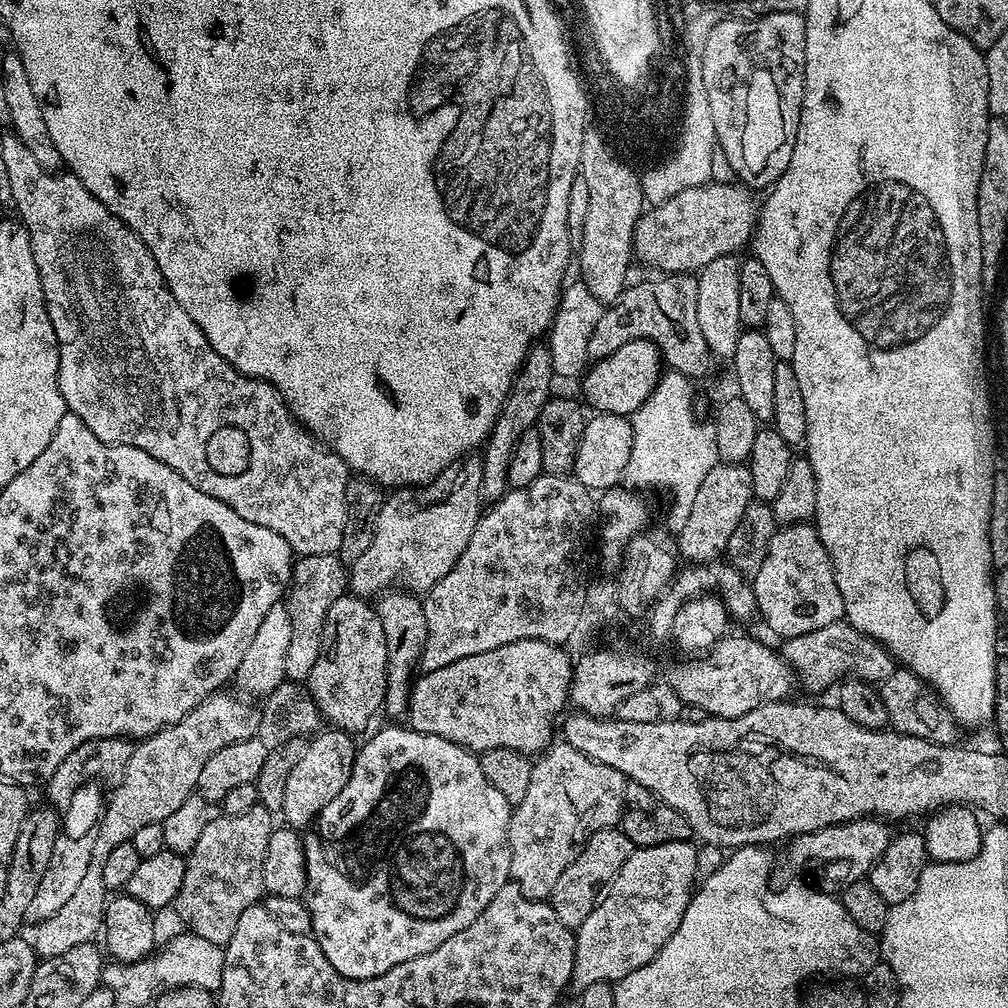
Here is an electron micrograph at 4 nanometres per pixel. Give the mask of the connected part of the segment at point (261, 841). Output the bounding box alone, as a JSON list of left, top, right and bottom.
[174,806,274,945]

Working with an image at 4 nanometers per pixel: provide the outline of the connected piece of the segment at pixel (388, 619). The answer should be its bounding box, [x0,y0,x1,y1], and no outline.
[374,590,428,717]

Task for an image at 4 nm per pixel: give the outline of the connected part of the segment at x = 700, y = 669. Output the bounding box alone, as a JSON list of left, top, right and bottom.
[672,634,794,720]

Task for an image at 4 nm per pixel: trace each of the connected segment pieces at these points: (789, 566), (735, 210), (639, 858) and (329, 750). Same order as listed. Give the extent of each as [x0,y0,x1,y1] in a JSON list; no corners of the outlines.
[[751,523,844,638],[632,182,758,274],[572,840,698,989],[282,730,358,830]]

